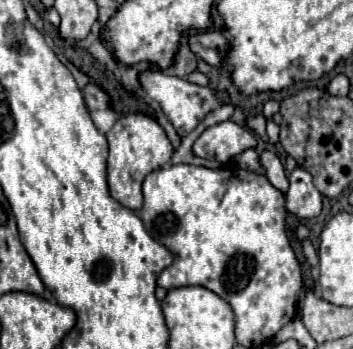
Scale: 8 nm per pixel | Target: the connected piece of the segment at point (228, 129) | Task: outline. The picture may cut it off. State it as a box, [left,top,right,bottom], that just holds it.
[192,121,256,163]

